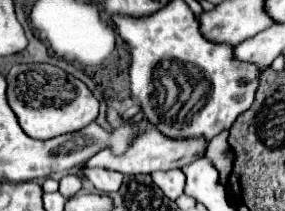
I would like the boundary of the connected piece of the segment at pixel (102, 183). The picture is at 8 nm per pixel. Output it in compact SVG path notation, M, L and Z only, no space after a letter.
M80 167L80 173L102 193L114 193L118 191L124 175L116 173L116 171L108 171L108 169L86 169Z

